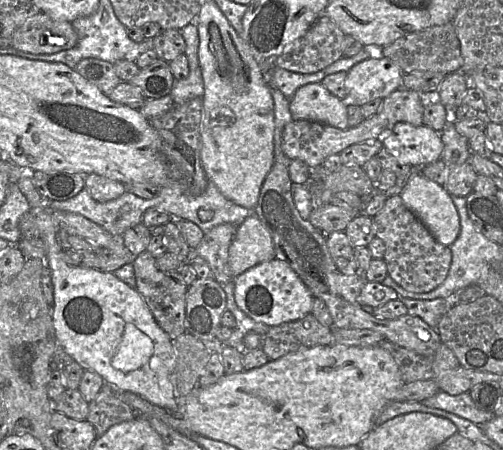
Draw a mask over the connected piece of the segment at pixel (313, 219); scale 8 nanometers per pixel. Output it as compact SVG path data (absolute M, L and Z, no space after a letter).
M329 203L313 209L308 221L327 239L333 232L344 231L357 215L356 211Z

